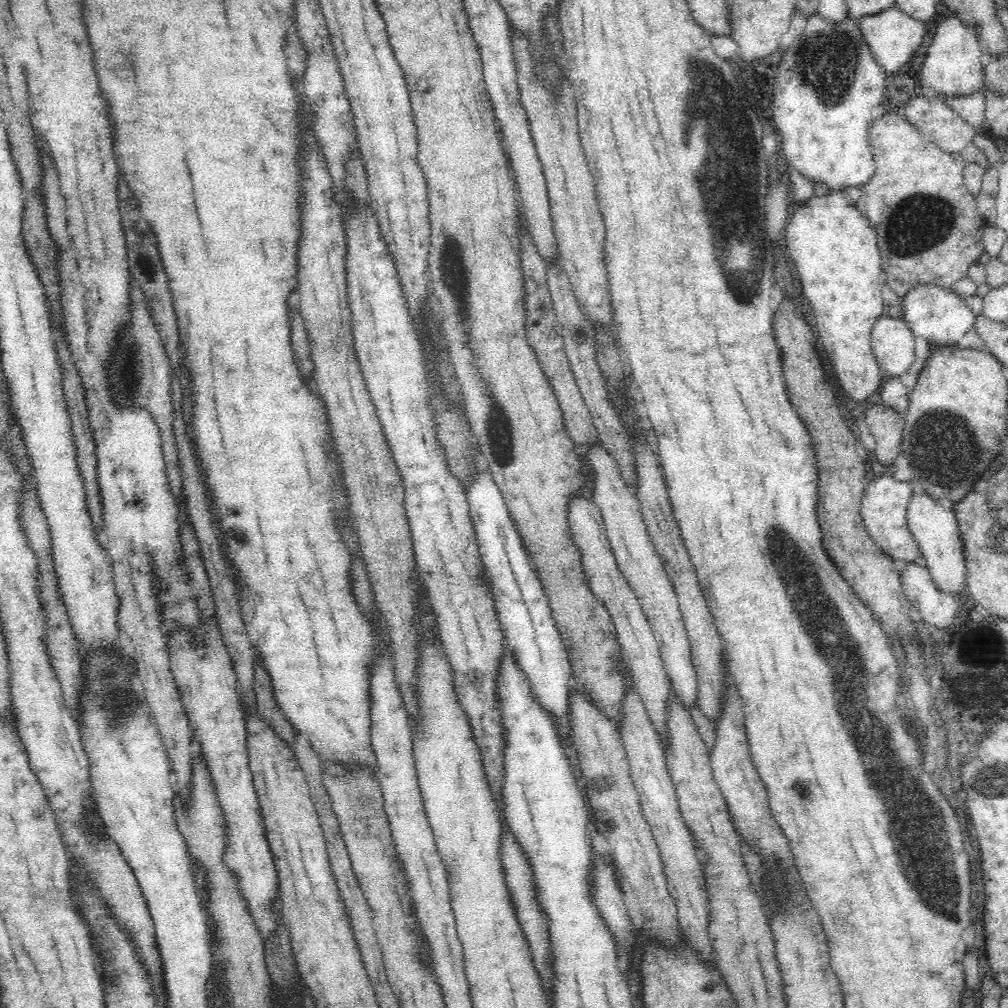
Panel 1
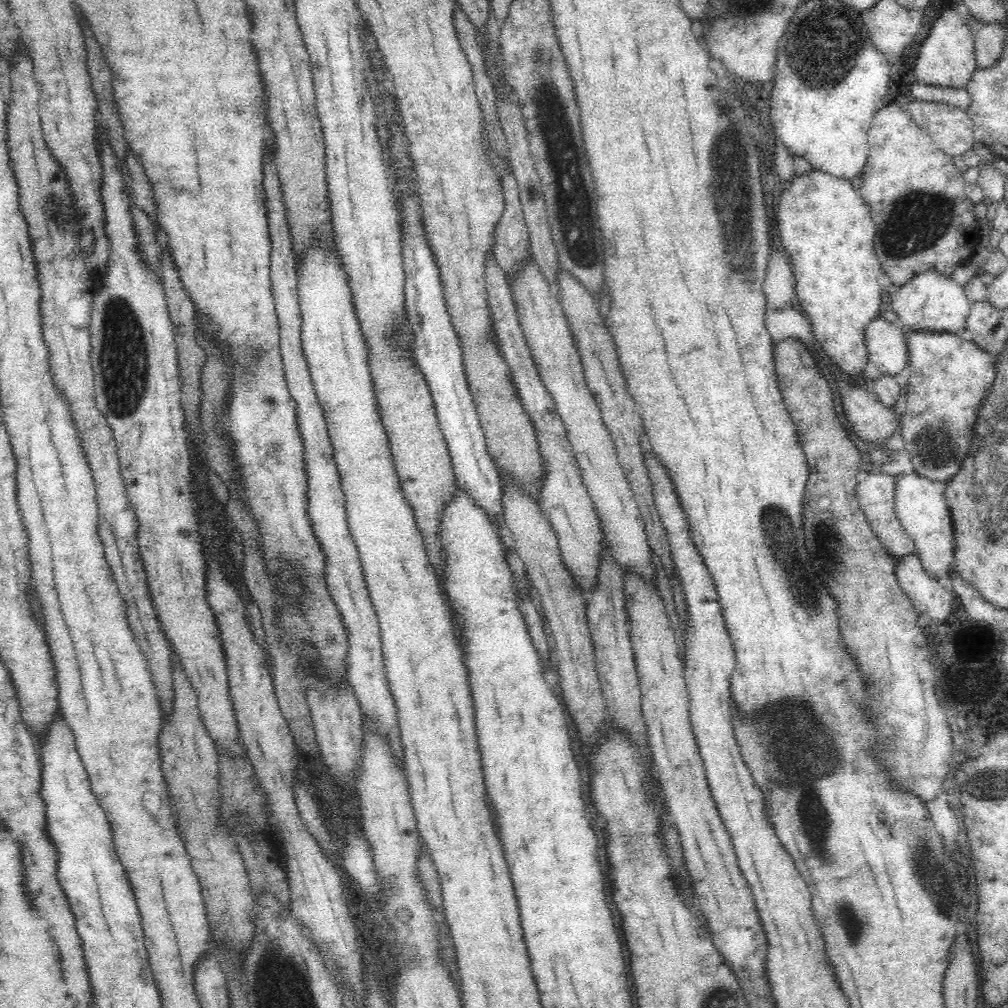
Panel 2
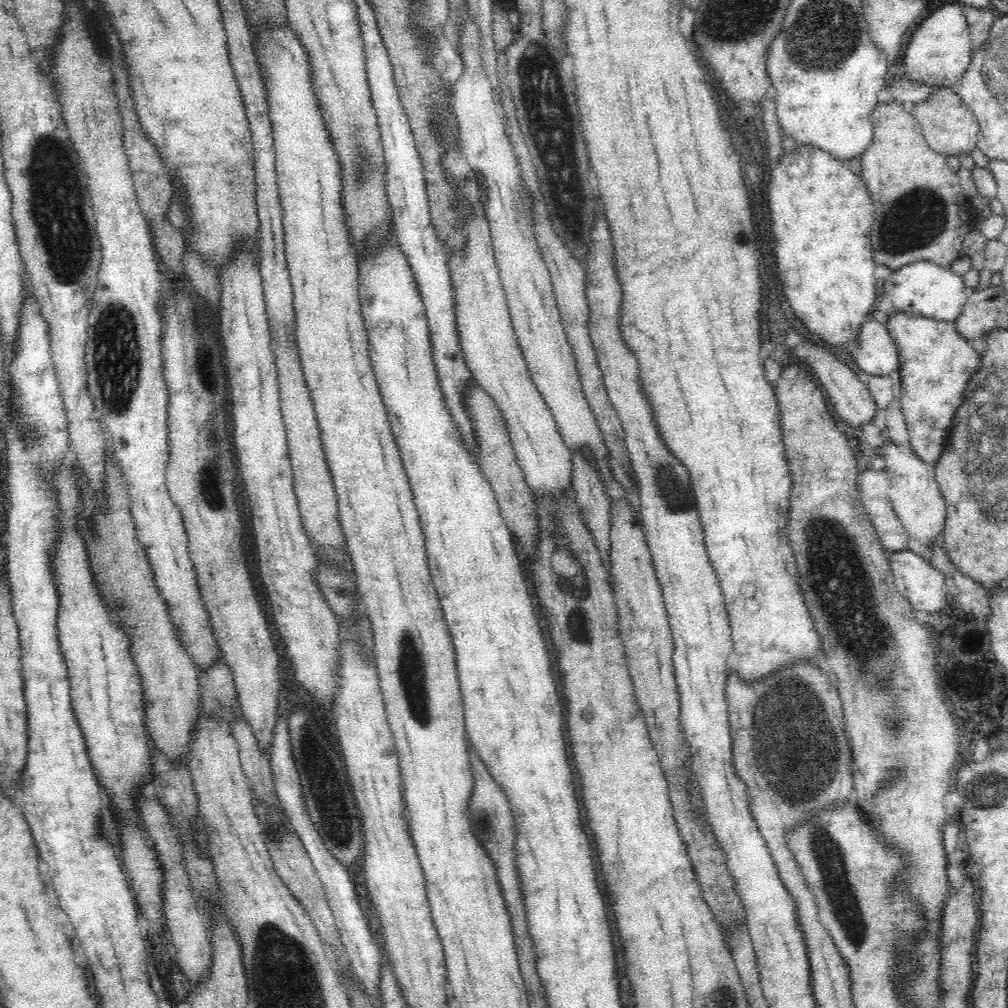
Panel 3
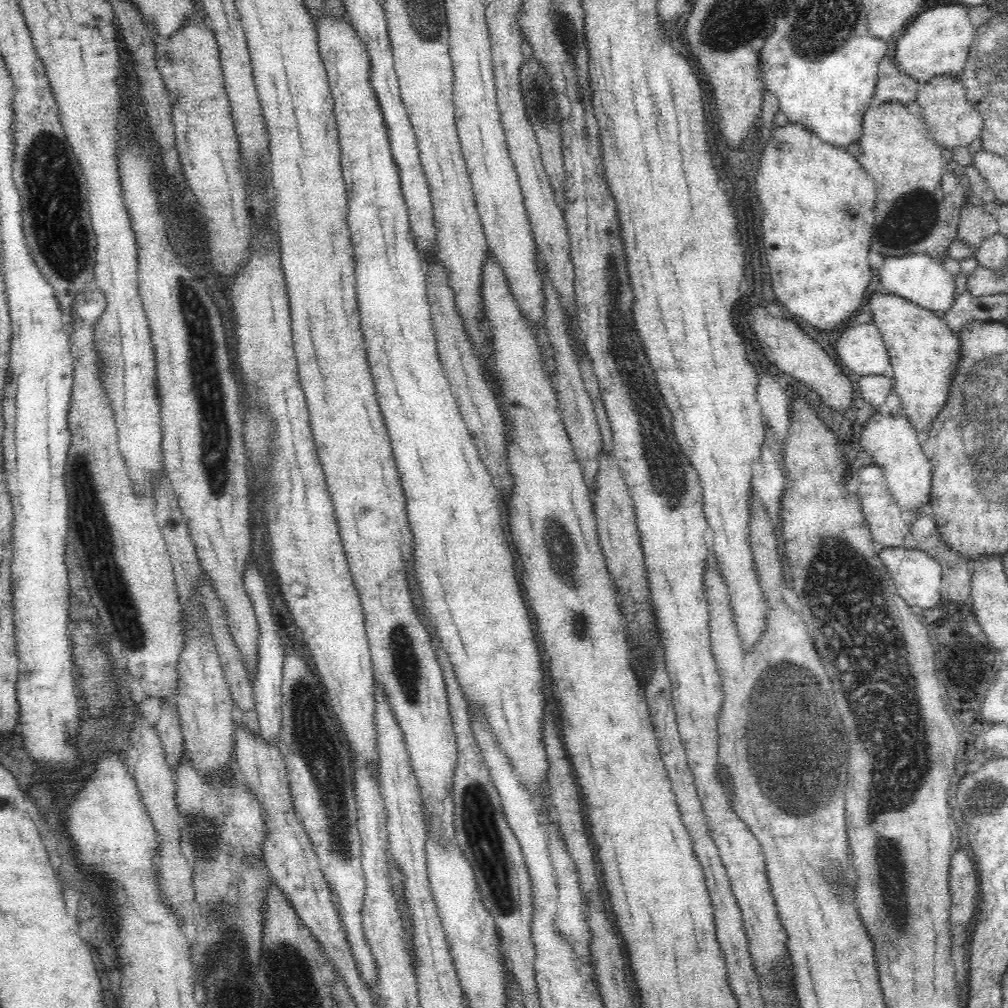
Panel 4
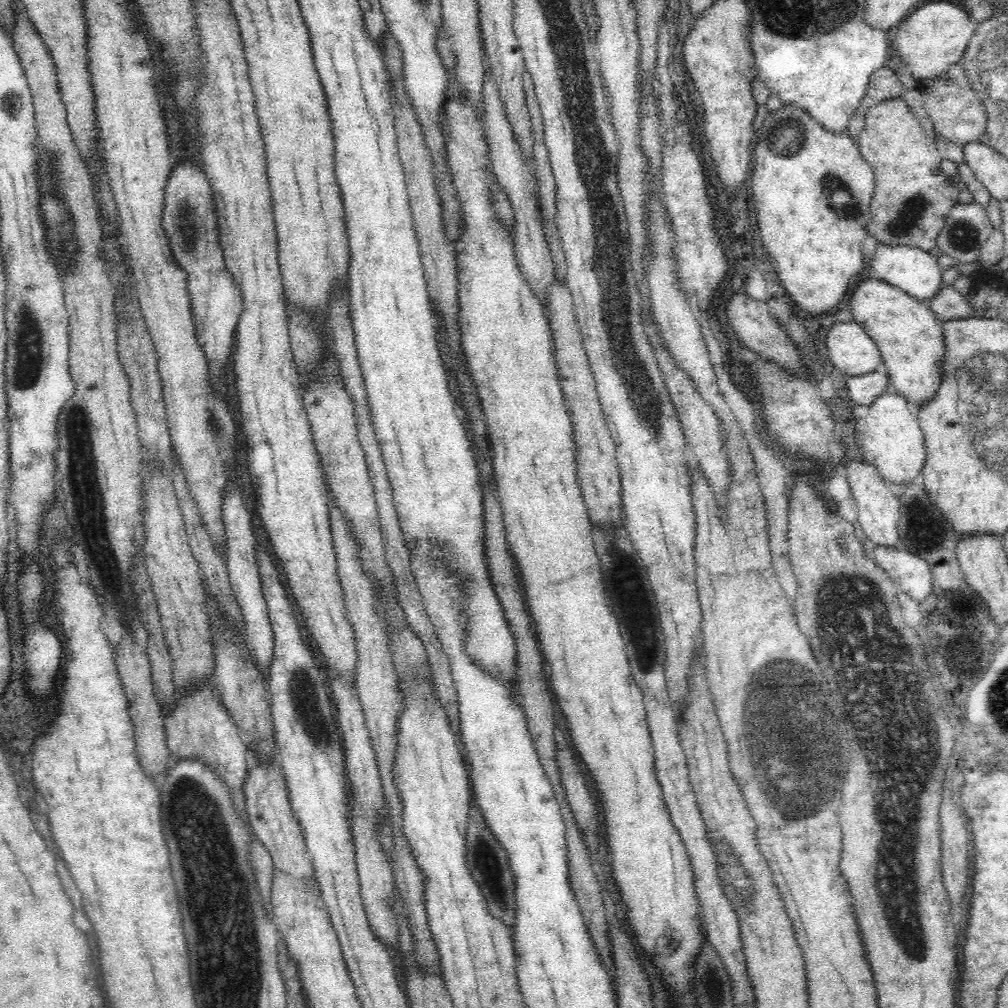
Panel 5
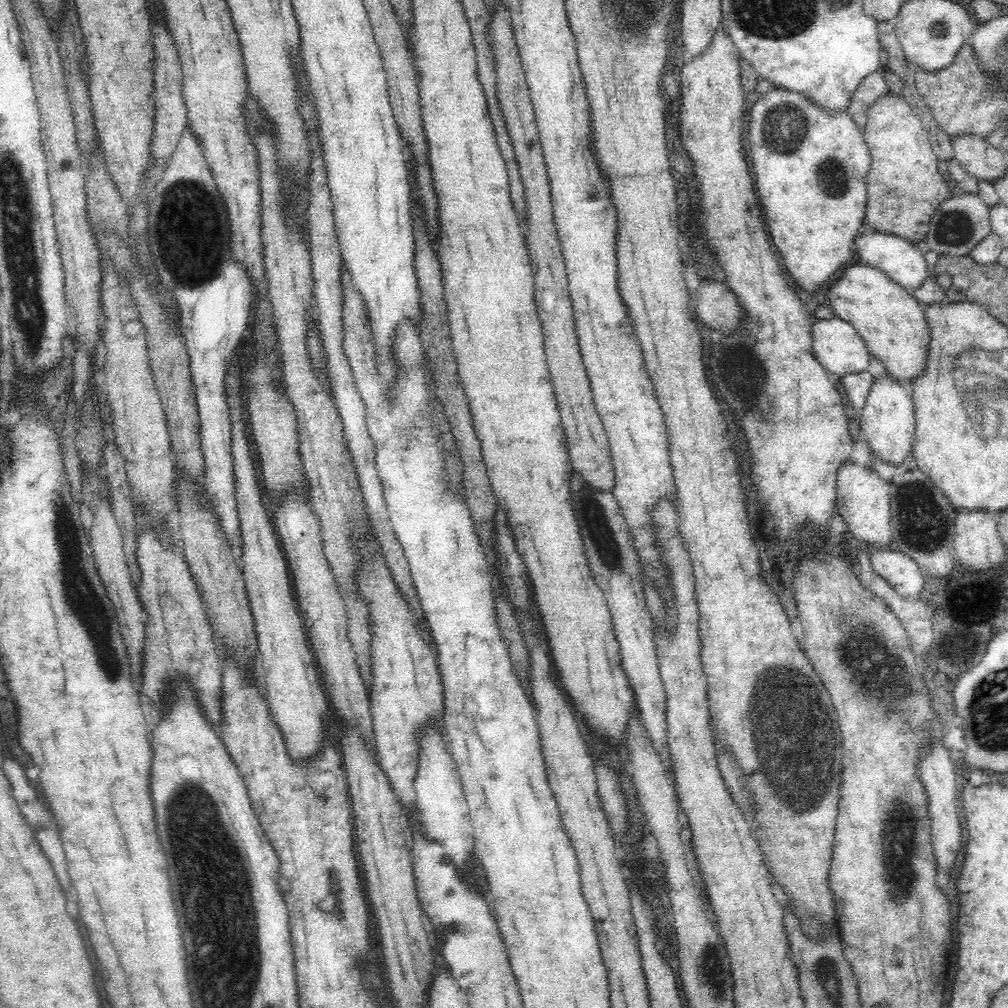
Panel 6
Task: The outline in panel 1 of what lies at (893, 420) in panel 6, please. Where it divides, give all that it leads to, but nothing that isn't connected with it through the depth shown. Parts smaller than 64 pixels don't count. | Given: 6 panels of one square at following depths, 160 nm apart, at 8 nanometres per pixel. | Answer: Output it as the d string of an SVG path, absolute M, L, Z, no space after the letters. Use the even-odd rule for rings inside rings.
M913 491L910 502L906 506L906 524L920 549L920 562L928 569L935 585L940 590L955 596L967 588L964 580L966 576L964 547L958 523L951 508L929 494L916 494Z

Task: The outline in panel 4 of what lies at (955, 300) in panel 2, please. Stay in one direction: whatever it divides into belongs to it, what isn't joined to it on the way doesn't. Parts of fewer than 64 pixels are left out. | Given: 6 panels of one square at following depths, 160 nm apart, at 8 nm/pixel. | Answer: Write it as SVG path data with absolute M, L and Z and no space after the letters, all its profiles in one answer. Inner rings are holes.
M912 254L898 257L884 257L884 264L880 266L876 273L880 277L881 285L884 287L884 292L896 294L906 300L909 300L912 304L921 306L922 308L935 312L939 315L942 312L946 312L955 300L955 276L949 274L944 269L944 266L940 260L936 261L930 256L924 254Z

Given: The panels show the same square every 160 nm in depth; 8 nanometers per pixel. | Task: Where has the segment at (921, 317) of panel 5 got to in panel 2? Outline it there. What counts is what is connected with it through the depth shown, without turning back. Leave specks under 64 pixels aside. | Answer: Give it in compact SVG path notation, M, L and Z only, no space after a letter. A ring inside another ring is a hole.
M904 330L904 342L912 370L907 407L901 415L905 449L920 476L946 483L960 470L968 454L978 406L994 382L995 356L951 333Z

